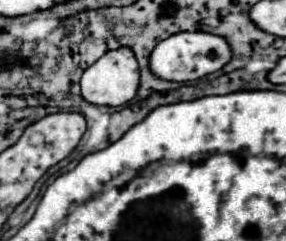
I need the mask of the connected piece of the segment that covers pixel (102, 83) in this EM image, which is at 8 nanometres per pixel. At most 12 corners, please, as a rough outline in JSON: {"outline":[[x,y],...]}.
{"outline":[[132,49],[106,51],[82,75],[90,103],[124,105],[138,93]]}

